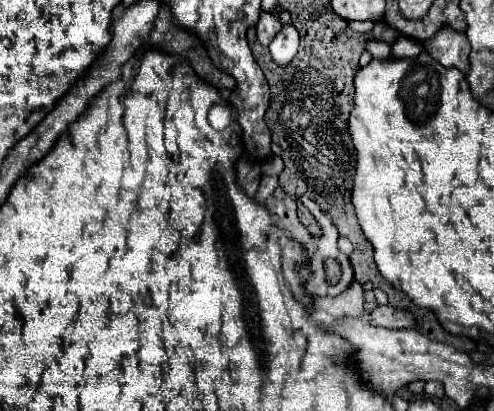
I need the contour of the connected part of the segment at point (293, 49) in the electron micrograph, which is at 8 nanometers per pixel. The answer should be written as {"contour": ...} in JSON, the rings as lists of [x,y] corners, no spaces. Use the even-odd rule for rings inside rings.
{"contour":[[[282,24],[282,30],[274,36],[272,44],[268,46],[274,62],[288,64],[298,52],[298,42],[300,42],[298,30],[292,24]]]}

